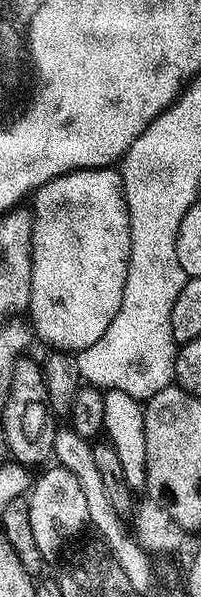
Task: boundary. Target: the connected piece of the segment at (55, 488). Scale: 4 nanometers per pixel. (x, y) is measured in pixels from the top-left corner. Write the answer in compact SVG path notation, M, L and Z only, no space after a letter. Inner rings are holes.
M60 465L48 469L50 470L46 471L39 479L38 477L35 479L28 501L36 546L40 549L43 561L50 564L59 556L64 544L83 527L87 527L89 518L84 492L81 491L80 480L76 479L76 475Z

